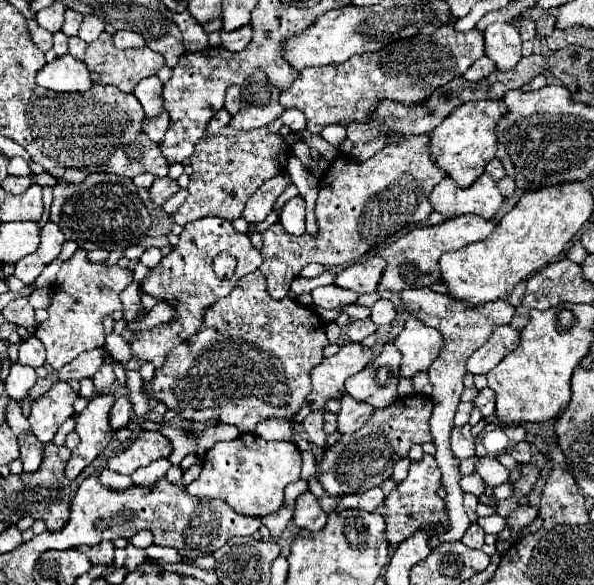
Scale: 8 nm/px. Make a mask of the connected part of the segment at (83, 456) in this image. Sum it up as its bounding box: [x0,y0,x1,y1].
[66,393,114,481]

